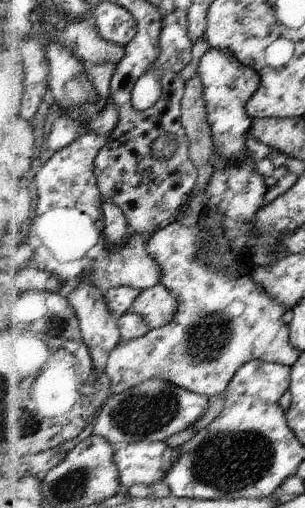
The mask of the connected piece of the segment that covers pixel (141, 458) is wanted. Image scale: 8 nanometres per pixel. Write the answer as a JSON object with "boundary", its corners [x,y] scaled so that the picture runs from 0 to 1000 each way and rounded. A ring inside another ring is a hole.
{"boundary":[[[472,866],[439,874],[390,874],[380,913],[416,963],[449,953],[518,953],[597,902],[597,878],[557,880],[544,868]]]}

